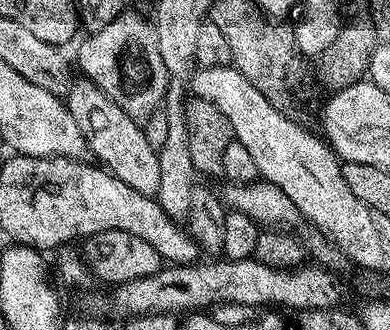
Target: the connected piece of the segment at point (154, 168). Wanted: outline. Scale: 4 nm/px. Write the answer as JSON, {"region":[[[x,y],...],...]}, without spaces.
{"region":[[[86,79],[72,80],[65,94],[65,104],[73,119],[76,120],[81,135],[84,136],[90,156],[107,172],[113,174],[117,179],[121,179],[121,183],[133,187],[133,191],[154,195],[157,191],[157,183],[161,181],[161,163],[157,150],[149,143],[149,139],[145,139],[142,124],[129,119],[129,115],[125,115],[125,111],[121,111],[121,107],[117,107],[117,103],[113,103],[113,99],[109,99],[109,95],[105,95],[105,91],[101,91]]]}

